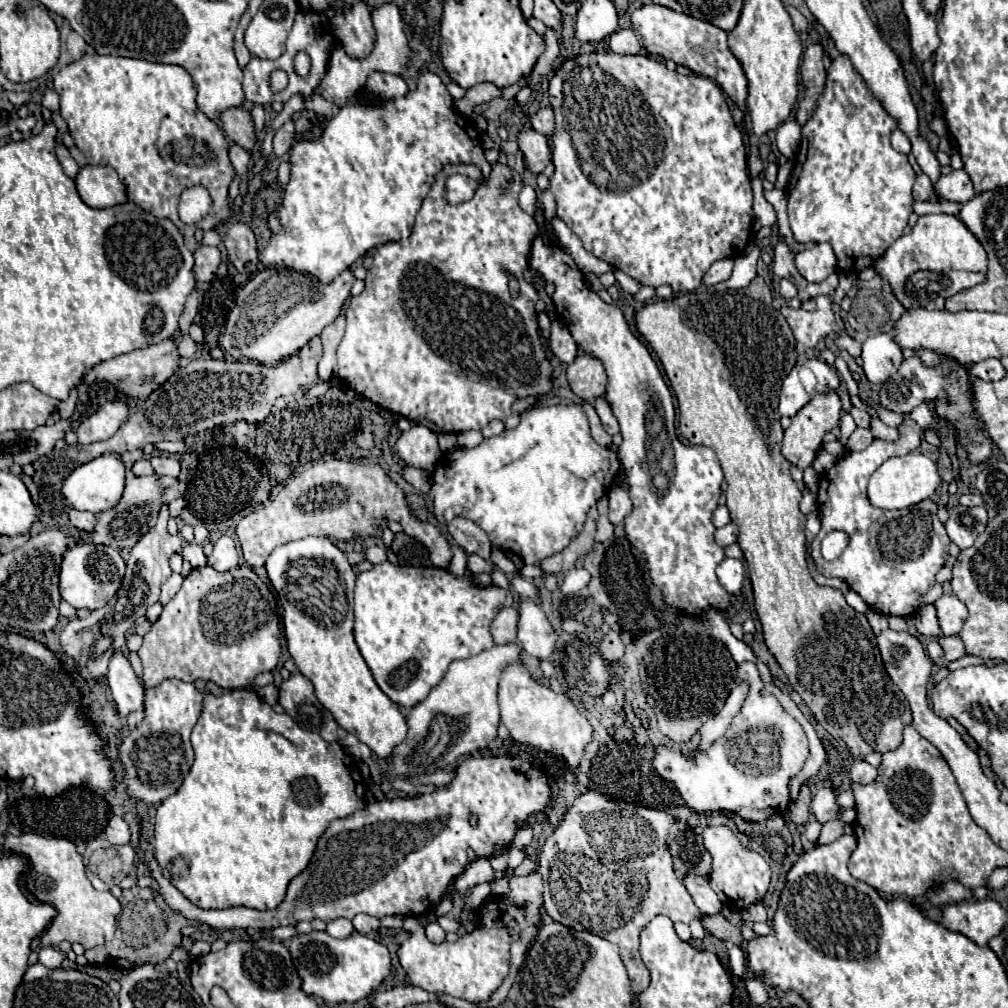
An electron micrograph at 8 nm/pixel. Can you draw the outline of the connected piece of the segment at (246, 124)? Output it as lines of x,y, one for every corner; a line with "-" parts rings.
232,107
220,113
220,123
226,137
234,143
240,143
244,149
252,149
254,145
254,123
246,109

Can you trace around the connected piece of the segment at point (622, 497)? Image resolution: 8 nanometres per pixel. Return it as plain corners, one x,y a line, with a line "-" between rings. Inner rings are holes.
616,487
608,493
608,499
610,499
610,511
608,511
608,517
610,517
610,523
612,525
618,525
620,521
624,521
624,517
632,511
632,501
628,497
628,491
622,489
622,487

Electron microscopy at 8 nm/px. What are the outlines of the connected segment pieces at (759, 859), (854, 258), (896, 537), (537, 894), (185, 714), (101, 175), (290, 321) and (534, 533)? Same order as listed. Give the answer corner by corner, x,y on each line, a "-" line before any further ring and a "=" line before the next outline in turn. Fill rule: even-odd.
706,827
702,833
705,849
712,853
712,873
710,873
710,885
716,891
718,899
726,905
734,905
736,909
746,909
752,903
758,903
764,899
768,883
770,883
770,865
768,861
748,847
744,847
734,831
728,827
=
840,55
828,69
826,89
820,97
816,113
802,127
800,151
794,157
794,173
788,181
788,217
790,229
798,243
826,241
832,245
838,267
848,273
858,273
864,267
872,267
882,253
896,241
908,217
912,213
912,185
916,179
914,169
904,153
898,153
890,145
892,131
898,129
898,121
886,113
878,97
868,89
866,81
856,73
848,55
=
906,419
900,425
900,431
902,437
896,443
876,439
868,449
844,455
830,471
822,475
818,493
822,529
812,541
812,557
824,577
844,579
868,607
878,609
878,613
886,617
896,615
908,619
916,615
916,611
922,607
922,597
930,591
932,583
936,583
934,575
946,563
950,539
936,515
936,503
932,499
920,501
910,509
884,511
872,507
866,497
870,475
888,457
906,455
920,445
922,431
914,421
-
832,529
846,531
850,535
850,545
838,559
826,561
820,555
820,541
=
532,873
526,877
510,877
510,893
502,899
488,901
482,907
480,927
456,942
445,941
442,944
434,944
427,939
425,929
419,924
417,918
406,917
403,927
409,931
410,936
398,949
400,965
406,971
406,975
410,977
412,985
416,985
416,987
422,987
432,993
442,991
442,993
448,993
458,999
466,999
466,1001
486,1001
502,985
504,977
510,971
510,951
508,951
510,943
518,937
522,927
526,927
530,923
540,925
540,915
538,915
540,905
542,905
542,881
540,881
538,873
=
166,679
146,691
144,721
136,725
118,747
122,763
120,781
132,801
154,807
182,787
182,781
194,763
190,733
200,719
202,699
204,695
194,687
194,683
184,683
180,679
=
106,165
80,167
74,181
76,181
78,195
88,207
104,209
126,201
124,185
120,185
120,179
112,167
=
264,269
258,275
254,275
248,281
248,285
238,293
236,305
226,319
224,335
220,337
220,349
226,353
226,357
256,361
260,365
272,367
272,365
280,363
282,359
300,351
312,337
320,335
322,329
340,315
342,305
350,295
352,283
354,283
354,277
350,271
342,271
332,283
320,283
316,277
294,271
294,269
280,269
280,271
=
532,405
522,411
518,427
484,439
474,449
458,447
456,451
442,455
432,475
428,499
434,517
442,525
446,525
454,515
472,519
486,531
492,547
512,551
528,565
538,565
542,559
560,553
572,537
576,537
588,509
608,493
618,469
618,455
608,447
600,447
592,439
588,417
580,405

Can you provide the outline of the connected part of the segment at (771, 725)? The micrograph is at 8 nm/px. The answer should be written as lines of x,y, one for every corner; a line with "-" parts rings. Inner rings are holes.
752,661
740,663
738,675
742,679
750,681
750,693
748,693
748,699
742,705
740,713
730,723
726,735
722,739
718,739
716,743
712,743
710,749
704,749
704,751
696,749
690,755
683,754
677,747
658,745
654,749
652,765
662,779
676,785
682,799
686,801
686,805
692,811
698,811
698,813
724,811
724,813
736,813
746,821
762,821
766,817
784,813
784,809
788,807
788,801
790,801
788,781
802,769
802,765
808,757
808,739
806,739
806,733
800,727
800,723
796,719
792,719
780,707
780,703
774,695
762,695
760,693
762,681
760,681
756,663
752,663

